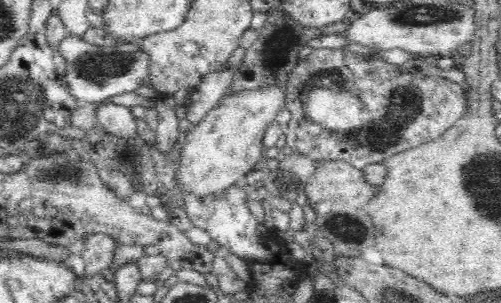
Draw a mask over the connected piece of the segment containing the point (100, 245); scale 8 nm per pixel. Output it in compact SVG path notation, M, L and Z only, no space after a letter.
M94 235L87 238L82 250L83 262L85 263L85 275L95 276L115 262L116 245L107 235Z

